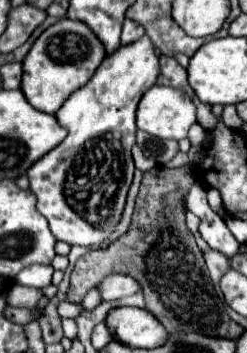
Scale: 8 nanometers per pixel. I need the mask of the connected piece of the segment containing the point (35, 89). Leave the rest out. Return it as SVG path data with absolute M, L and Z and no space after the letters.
M68 17L60 19L36 39L24 59L22 91L28 103L44 113L56 113L76 89L84 87L90 81L104 57L106 49L94 35L94 31L88 29L88 25L84 25L82 21L72 21Z

